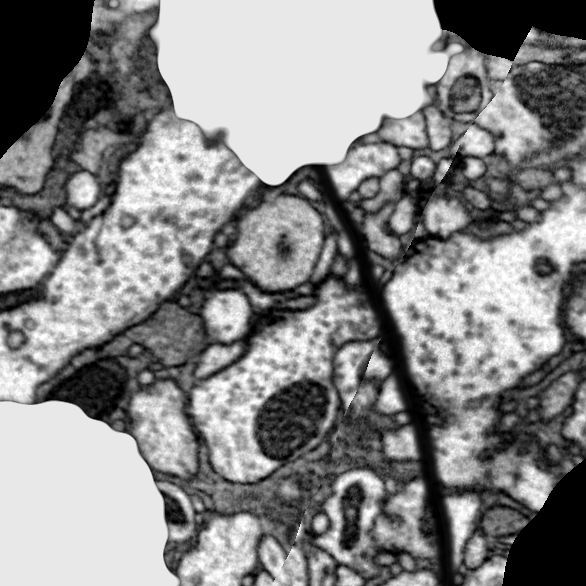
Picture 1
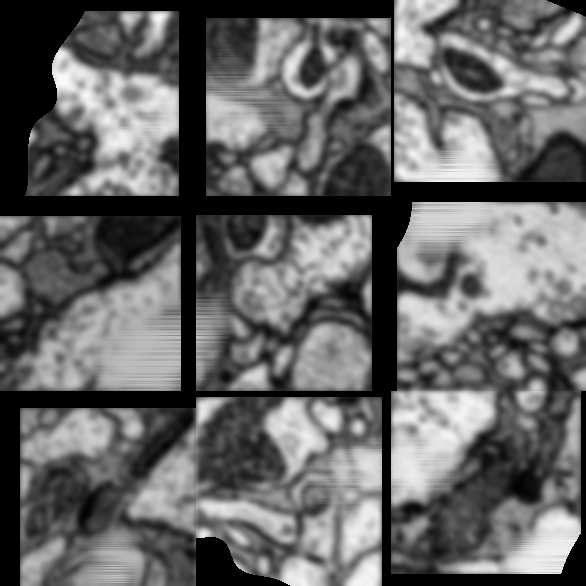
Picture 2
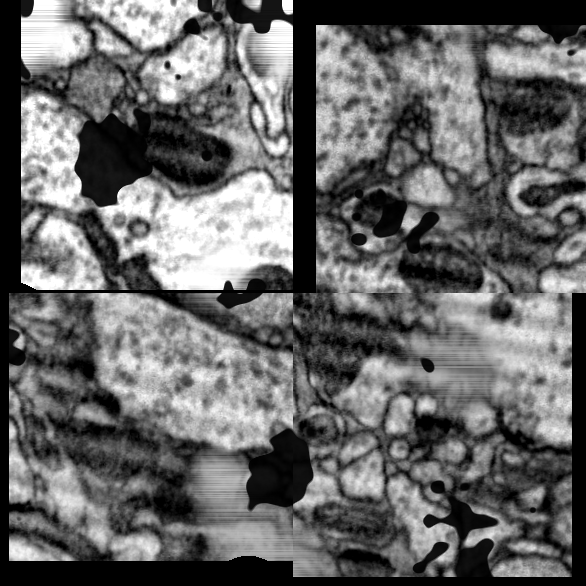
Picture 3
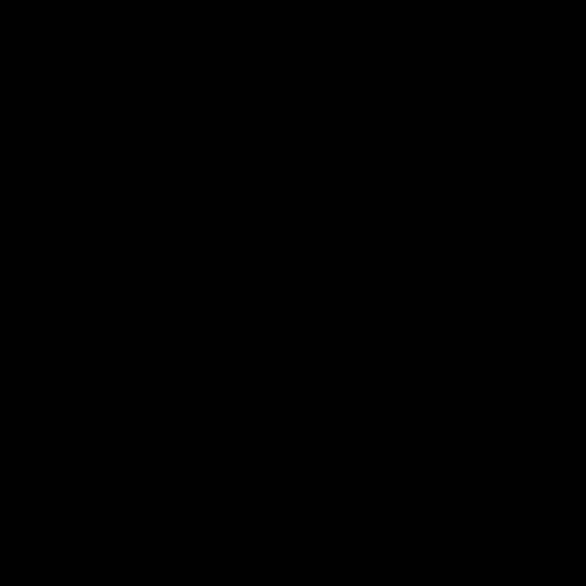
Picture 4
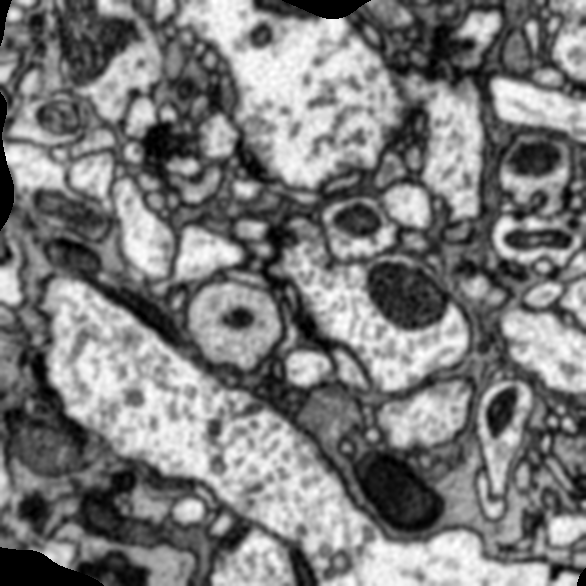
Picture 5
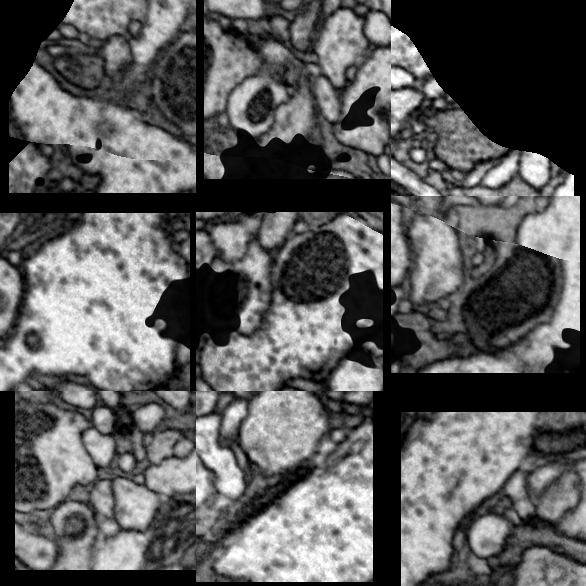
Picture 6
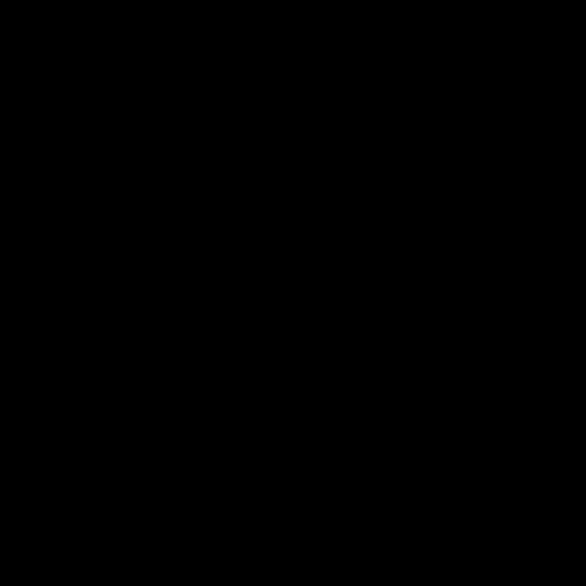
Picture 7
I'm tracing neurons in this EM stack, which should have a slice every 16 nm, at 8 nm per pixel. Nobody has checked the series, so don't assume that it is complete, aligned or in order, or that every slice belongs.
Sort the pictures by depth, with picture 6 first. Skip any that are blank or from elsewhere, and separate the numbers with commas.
6, 2, 3, 1, 5

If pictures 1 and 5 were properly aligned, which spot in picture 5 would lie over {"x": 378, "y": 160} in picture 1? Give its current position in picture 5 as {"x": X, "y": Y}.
{"x": 129, "y": 195}

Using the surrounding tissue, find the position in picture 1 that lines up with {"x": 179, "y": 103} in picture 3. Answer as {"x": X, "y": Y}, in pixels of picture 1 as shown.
{"x": 129, "y": 412}

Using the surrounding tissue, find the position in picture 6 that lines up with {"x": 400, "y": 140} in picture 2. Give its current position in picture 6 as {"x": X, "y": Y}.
{"x": 366, "y": 264}

